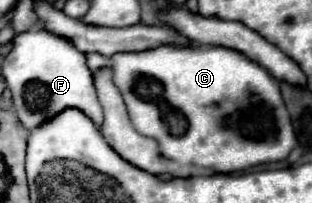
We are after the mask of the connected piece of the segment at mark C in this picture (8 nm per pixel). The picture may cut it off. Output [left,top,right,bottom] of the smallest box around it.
[112,46,296,172]

